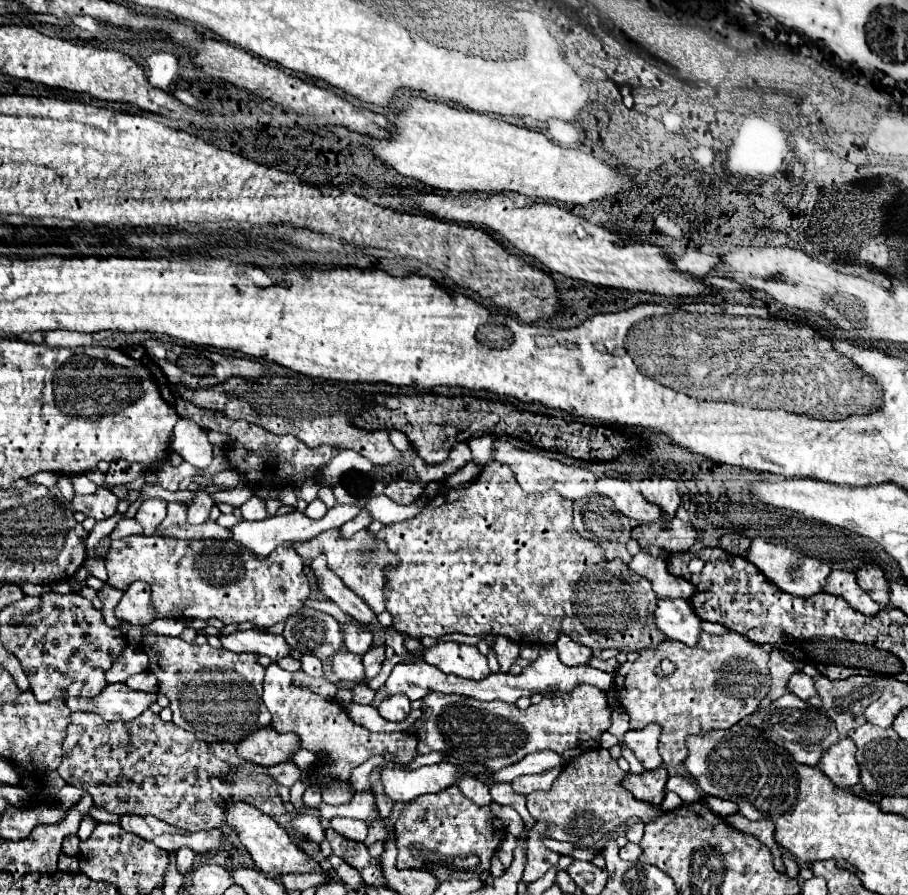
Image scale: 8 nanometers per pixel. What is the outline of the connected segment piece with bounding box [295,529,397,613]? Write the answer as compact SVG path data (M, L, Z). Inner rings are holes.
M329 529L329 531L323 531L321 535L317 535L315 539L311 539L311 543L307 543L307 545L295 545L295 551L305 559L313 559L317 553L325 553L329 569L337 577L341 577L341 581L351 591L355 591L361 599L365 599L365 603L375 613L385 611L385 595L383 595L383 585L381 585L381 581L385 581L385 577L383 577L381 567L385 563L397 563L397 559L387 551L385 543L379 543L367 531L359 531L351 539L341 539L339 529Z

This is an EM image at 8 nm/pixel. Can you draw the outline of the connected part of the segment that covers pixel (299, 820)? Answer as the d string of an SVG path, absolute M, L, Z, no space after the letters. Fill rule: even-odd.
M295 813L289 823L291 823L291 827L293 827L299 835L303 835L305 839L311 839L311 841L315 841L315 843L323 843L323 841L325 841L325 831L323 831L323 827L319 825L319 819L317 819L317 817Z

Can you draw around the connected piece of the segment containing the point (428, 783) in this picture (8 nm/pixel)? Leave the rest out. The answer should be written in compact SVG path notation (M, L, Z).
M451 763L427 765L415 771L385 767L381 773L385 794L393 801L411 801L423 793L437 793L451 787L465 771Z

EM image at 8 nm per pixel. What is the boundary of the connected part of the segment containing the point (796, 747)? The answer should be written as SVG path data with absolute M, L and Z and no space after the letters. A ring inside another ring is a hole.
M789 693L783 695L781 699L777 699L775 703L767 703L761 705L753 715L751 715L751 725L759 727L761 731L767 731L767 737L773 743L779 743L779 747L787 749L797 763L805 763L805 765L817 765L821 755L833 745L837 743L841 737L835 729L835 723L831 723L831 719L827 719L823 709L815 709L809 703L801 701L797 695Z

